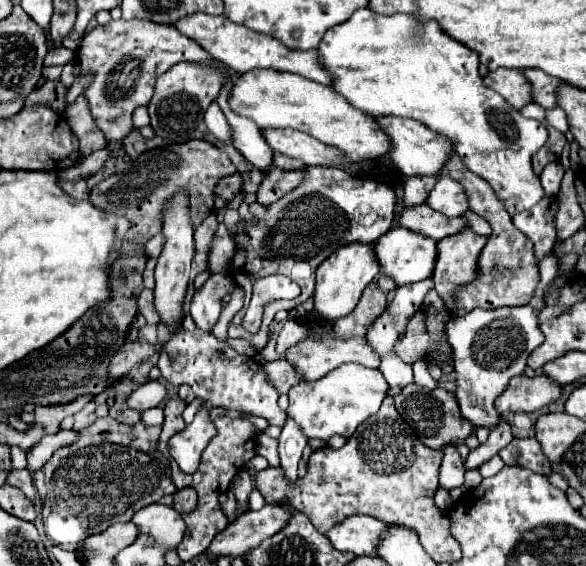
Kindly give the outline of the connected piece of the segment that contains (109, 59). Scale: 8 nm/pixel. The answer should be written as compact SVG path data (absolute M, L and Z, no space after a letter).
M118 19L106 25L94 27L84 35L76 59L82 67L78 79L92 75L92 81L84 89L84 97L90 105L96 127L104 133L106 141L124 141L132 131L134 109L148 105L154 95L158 75L166 73L180 61L196 61L210 65L212 57L192 39L178 33L176 27L150 23L146 19Z

